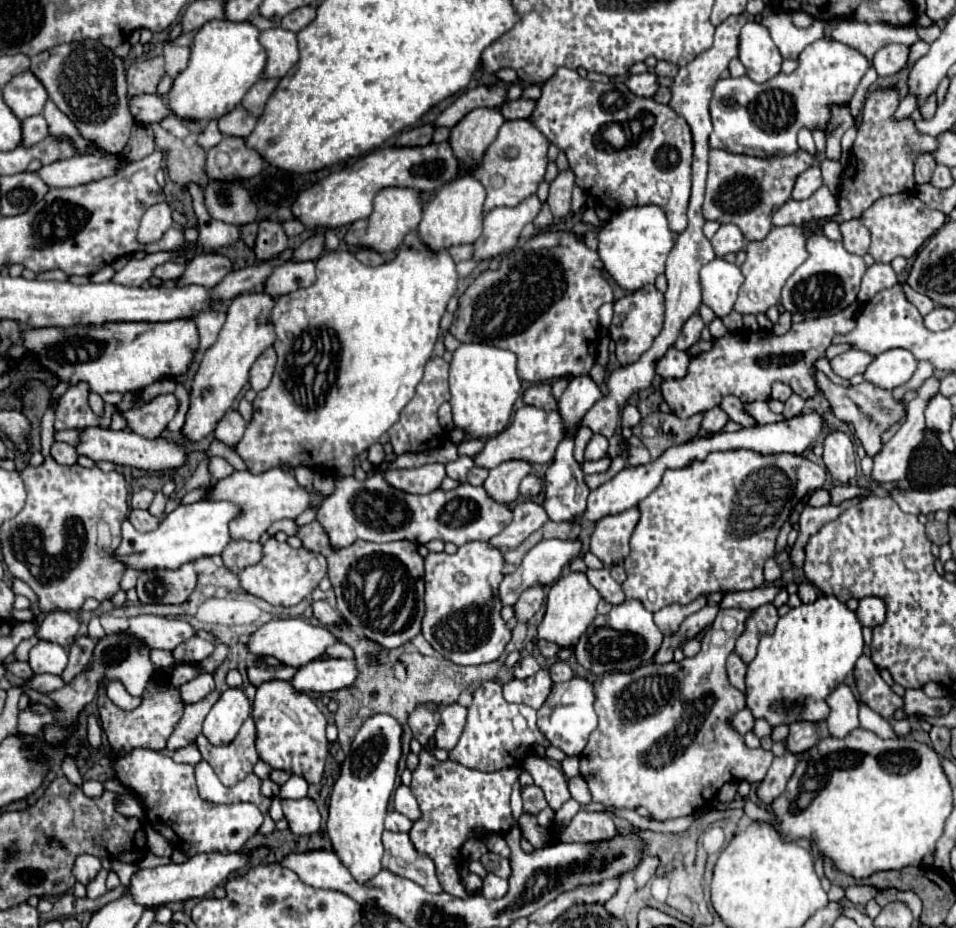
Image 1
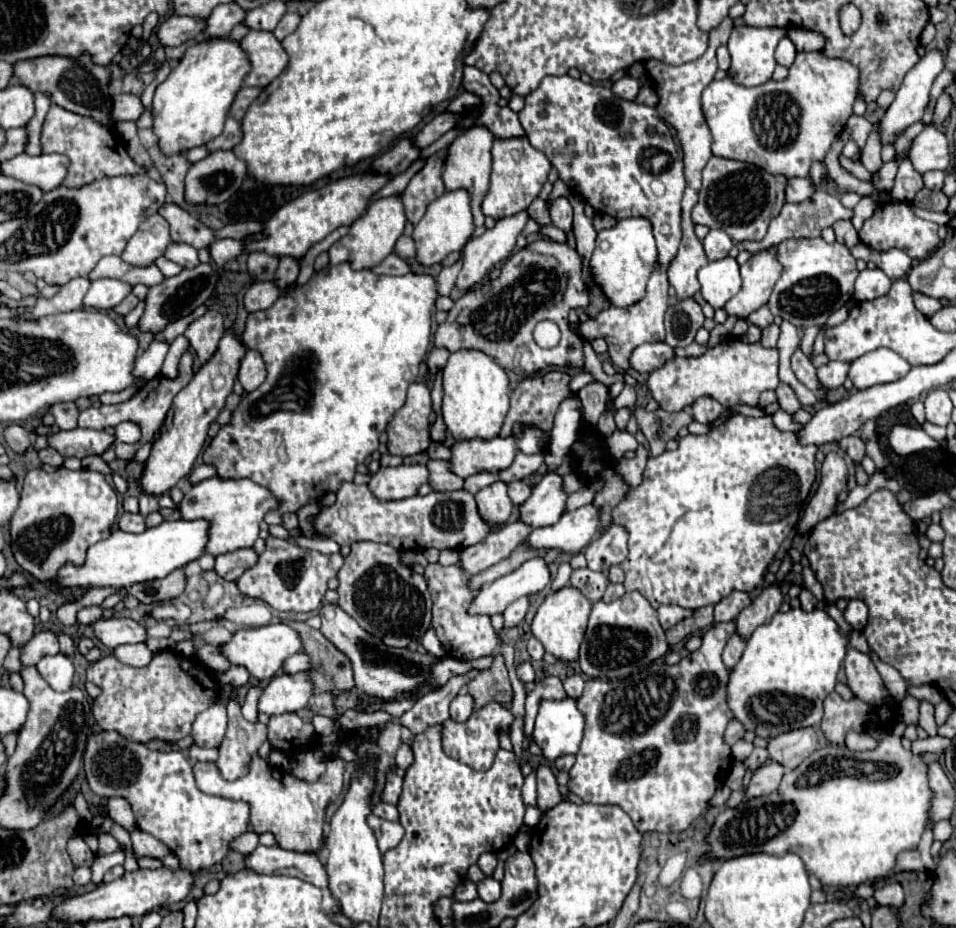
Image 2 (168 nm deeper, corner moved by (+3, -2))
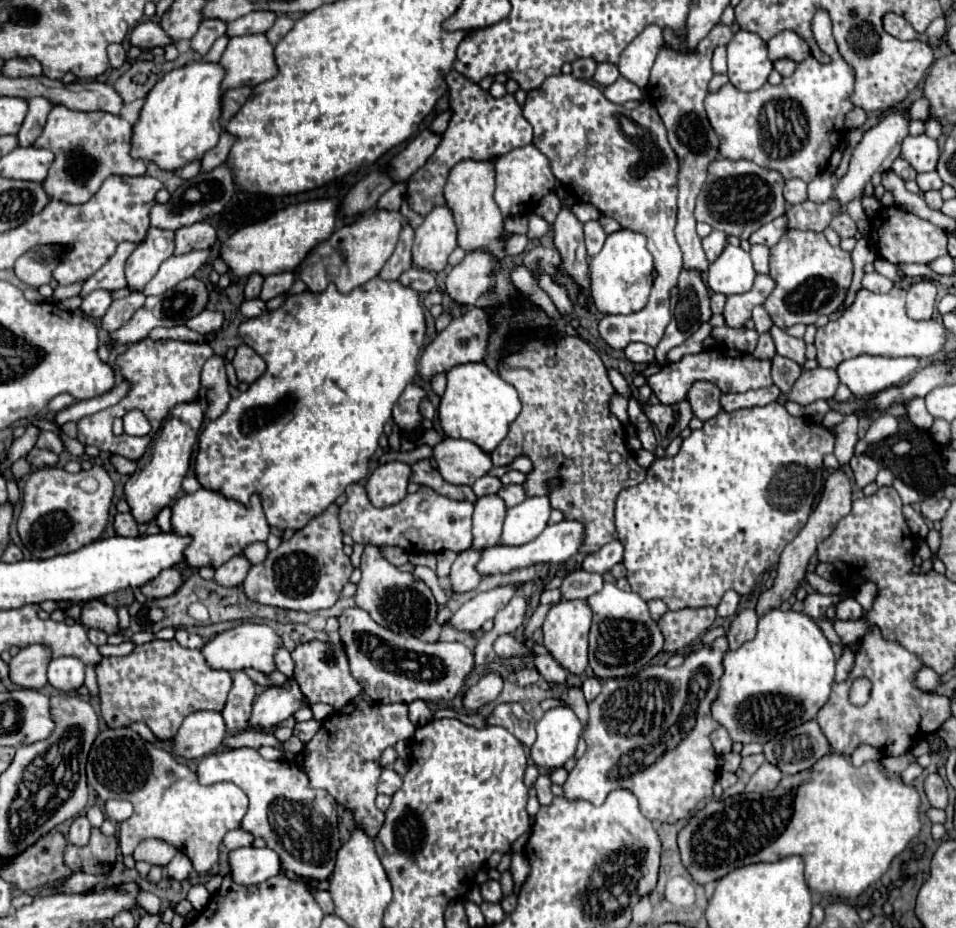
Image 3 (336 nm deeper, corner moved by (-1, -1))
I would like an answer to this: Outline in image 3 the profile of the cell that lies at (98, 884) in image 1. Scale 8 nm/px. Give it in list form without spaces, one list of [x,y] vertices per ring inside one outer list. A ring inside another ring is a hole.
[[[130,727],[120,729],[106,729],[102,731],[90,751],[88,765],[86,765],[88,783],[94,787],[100,799],[128,799],[134,805],[134,813],[130,819],[120,823],[120,851],[122,855],[132,855],[134,847],[144,839],[162,839],[170,845],[174,845],[178,851],[188,855],[192,861],[192,867],[196,873],[208,873],[212,865],[218,861],[218,847],[224,839],[224,835],[232,829],[238,829],[246,811],[248,811],[248,797],[240,787],[234,783],[214,783],[214,785],[200,785],[196,779],[196,773],[188,767],[176,761],[176,757],[148,741],[144,741],[136,731]]]

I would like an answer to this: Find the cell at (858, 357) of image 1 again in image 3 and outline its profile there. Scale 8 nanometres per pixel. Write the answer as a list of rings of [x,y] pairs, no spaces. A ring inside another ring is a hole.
[[[816,367],[812,371],[802,371],[800,379],[796,381],[796,387],[792,389],[792,395],[780,395],[778,401],[796,401],[800,405],[808,405],[818,399],[832,399],[836,395],[838,385],[840,379],[836,369]]]

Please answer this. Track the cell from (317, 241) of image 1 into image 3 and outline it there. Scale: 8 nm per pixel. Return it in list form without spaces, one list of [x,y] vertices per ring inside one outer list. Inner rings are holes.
[[[284,271],[284,273],[276,273],[276,275],[268,275],[264,279],[264,287],[260,293],[260,299],[268,301],[284,291],[288,291],[292,287],[292,283],[296,281],[296,275],[292,271]]]

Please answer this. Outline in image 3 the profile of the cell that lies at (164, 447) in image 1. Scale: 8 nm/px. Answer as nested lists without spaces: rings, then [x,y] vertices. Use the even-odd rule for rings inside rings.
[[[42,431],[40,437],[38,437],[36,447],[40,447],[40,449],[50,449],[50,451],[54,451],[54,453],[62,453],[62,451],[66,451],[64,441],[62,441],[60,435],[54,433],[54,431]]]

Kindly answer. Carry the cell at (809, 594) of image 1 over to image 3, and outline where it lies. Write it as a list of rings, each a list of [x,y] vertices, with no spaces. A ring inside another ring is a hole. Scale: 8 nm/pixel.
[[[812,593],[804,599],[804,613],[810,615],[812,619],[822,619],[826,609],[838,601],[834,595],[822,595],[822,593]]]

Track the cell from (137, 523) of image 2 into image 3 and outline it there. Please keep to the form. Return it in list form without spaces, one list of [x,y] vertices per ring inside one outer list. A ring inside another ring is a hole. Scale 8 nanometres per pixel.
[[[118,513],[114,517],[114,529],[118,535],[128,535],[128,537],[138,535],[138,523],[132,517],[132,513]]]

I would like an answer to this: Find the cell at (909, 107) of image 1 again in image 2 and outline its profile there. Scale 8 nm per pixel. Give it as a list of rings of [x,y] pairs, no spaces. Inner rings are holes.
[[[874,124],[874,130],[866,142],[866,148],[862,150],[862,164],[868,172],[878,172],[880,166],[882,166],[882,160],[880,160],[880,136],[878,136],[878,124]]]

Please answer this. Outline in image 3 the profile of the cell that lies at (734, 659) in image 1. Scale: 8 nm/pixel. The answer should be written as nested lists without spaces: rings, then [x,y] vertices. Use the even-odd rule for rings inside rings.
[[[744,609],[734,617],[734,621],[728,629],[728,641],[730,641],[732,651],[736,651],[746,641],[754,639],[756,623],[758,623],[758,615],[754,613],[754,609]]]

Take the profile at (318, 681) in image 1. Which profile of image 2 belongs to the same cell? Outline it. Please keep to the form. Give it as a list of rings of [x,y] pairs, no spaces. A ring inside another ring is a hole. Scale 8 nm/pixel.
[[[306,672],[274,676],[262,690],[258,700],[258,712],[266,716],[278,716],[284,712],[300,712],[306,708],[312,694],[312,682]]]

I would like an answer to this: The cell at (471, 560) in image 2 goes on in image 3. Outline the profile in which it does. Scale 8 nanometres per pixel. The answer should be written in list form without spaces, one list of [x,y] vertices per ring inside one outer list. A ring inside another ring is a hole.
[[[466,549],[458,553],[458,559],[454,561],[452,571],[450,571],[450,581],[452,581],[454,591],[464,593],[478,587],[482,579],[482,575],[476,571],[480,557],[482,557],[482,549]]]

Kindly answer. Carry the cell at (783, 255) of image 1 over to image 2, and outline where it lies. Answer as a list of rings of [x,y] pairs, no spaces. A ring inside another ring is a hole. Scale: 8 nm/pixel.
[[[762,250],[754,254],[744,266],[740,266],[742,288],[724,306],[726,314],[746,318],[750,312],[766,304],[776,280],[780,278],[780,272],[782,268],[772,250]]]

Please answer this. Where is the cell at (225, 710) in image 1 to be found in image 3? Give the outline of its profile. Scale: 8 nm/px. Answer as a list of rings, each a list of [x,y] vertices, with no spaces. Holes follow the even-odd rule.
[[[220,711],[190,713],[174,737],[176,753],[184,759],[200,759],[218,749],[226,735]]]

